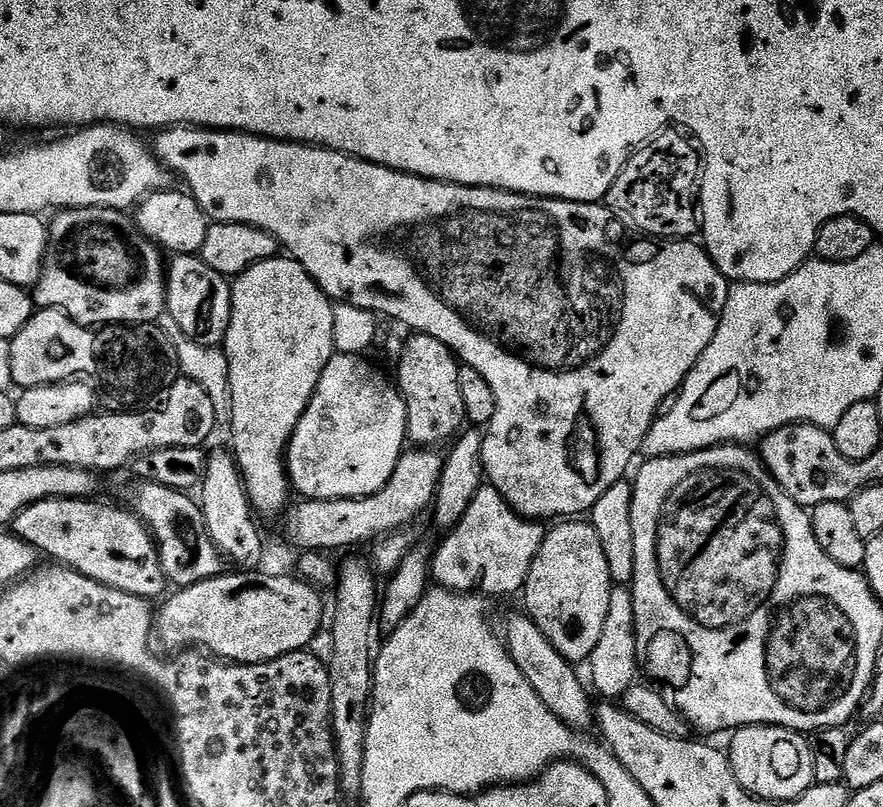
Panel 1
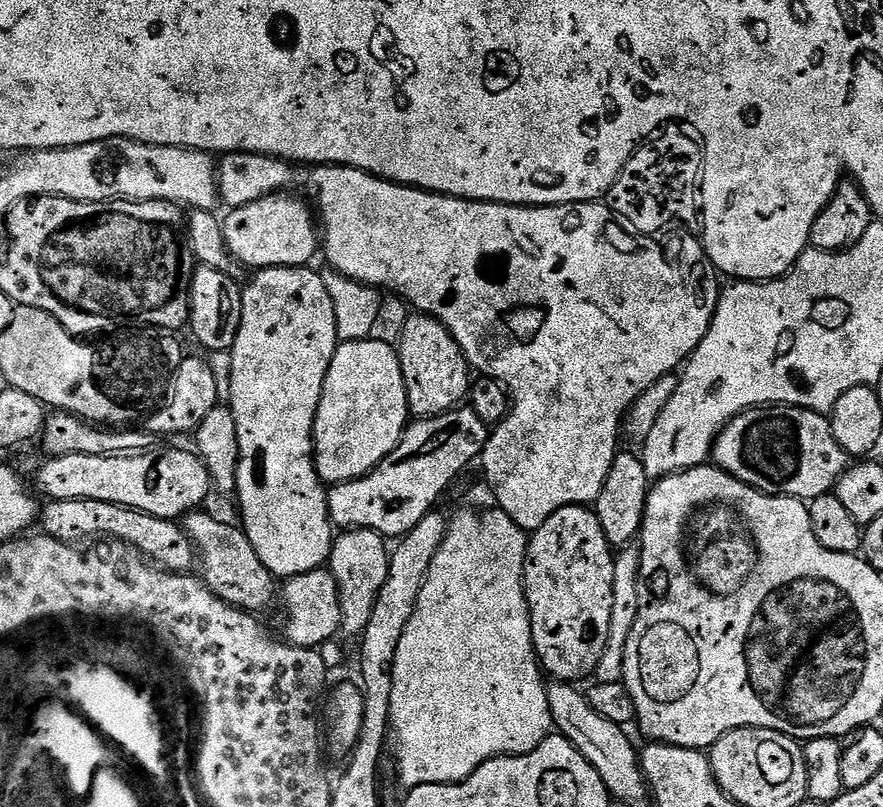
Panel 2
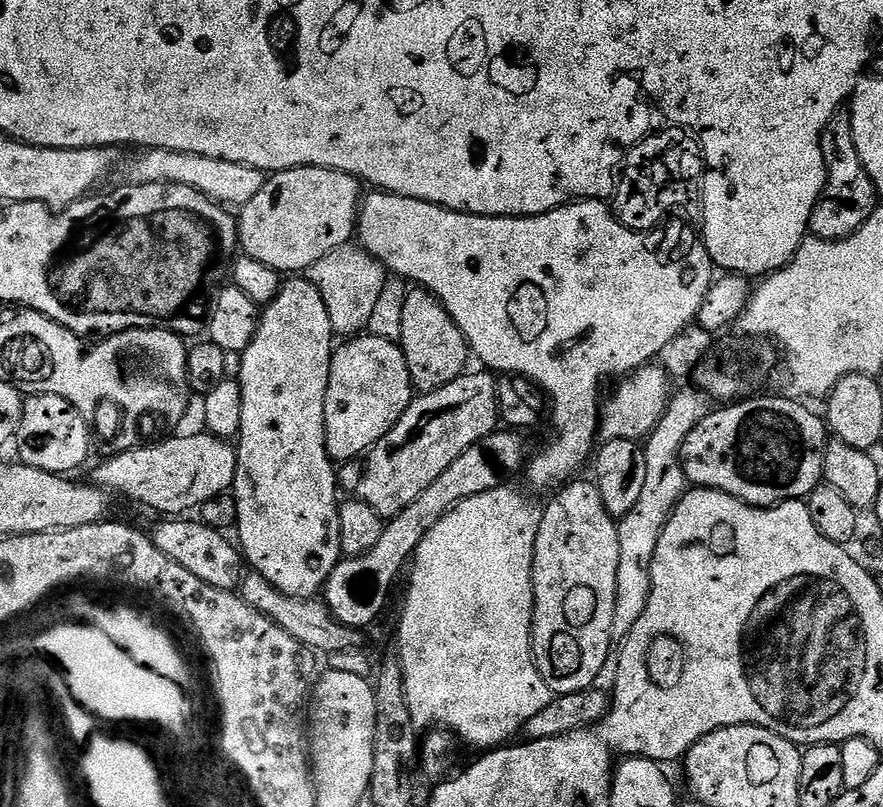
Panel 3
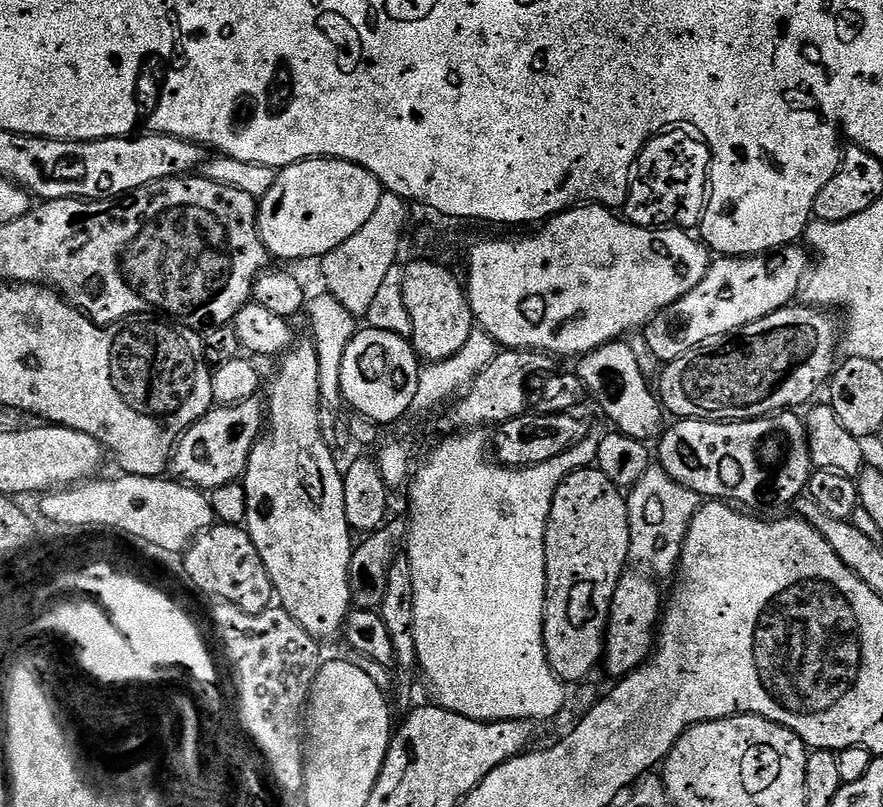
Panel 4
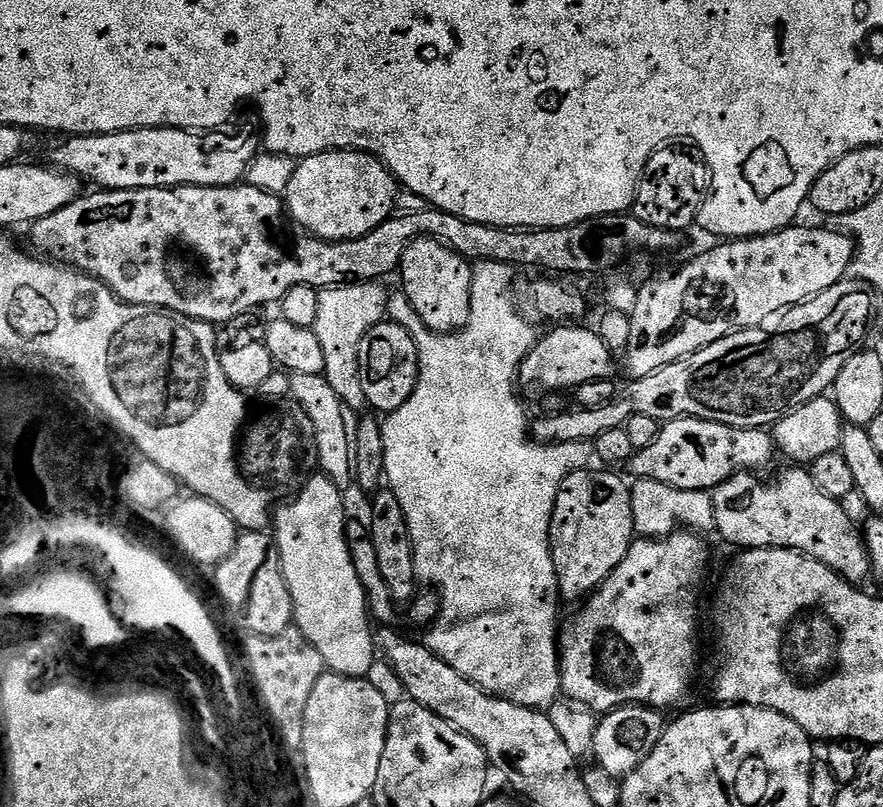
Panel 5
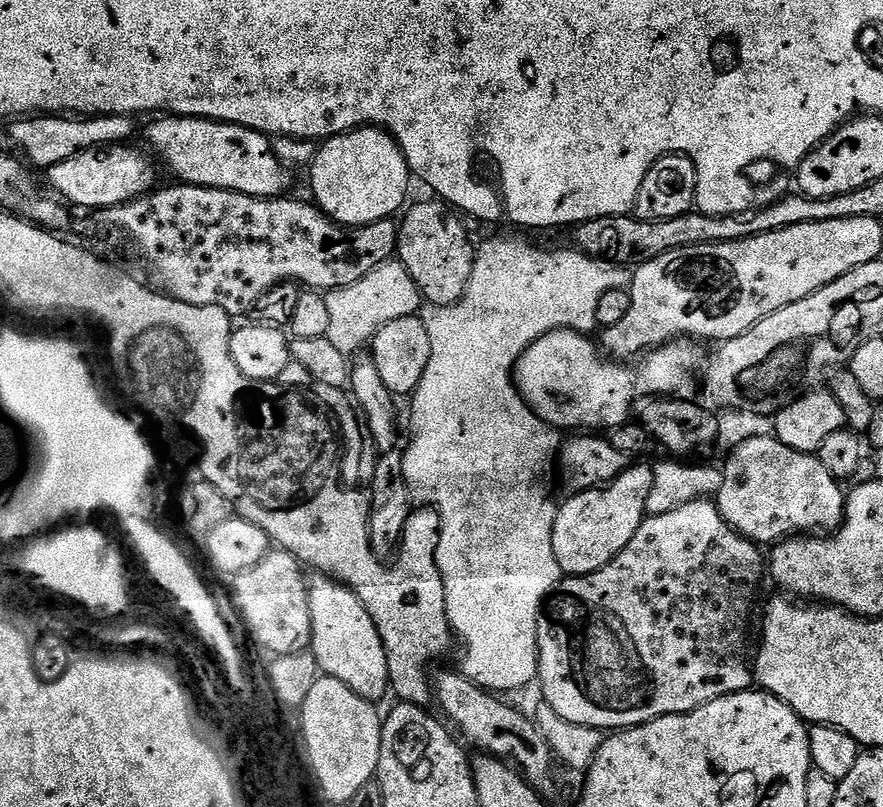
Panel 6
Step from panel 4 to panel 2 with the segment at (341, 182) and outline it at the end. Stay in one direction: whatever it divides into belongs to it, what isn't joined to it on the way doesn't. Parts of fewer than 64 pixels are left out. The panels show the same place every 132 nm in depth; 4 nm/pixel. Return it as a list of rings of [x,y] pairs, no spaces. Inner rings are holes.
[[[290,195],[264,196],[258,202],[231,209],[229,216],[223,217],[226,246],[245,269],[303,268],[318,256],[317,217],[307,199],[299,200]]]

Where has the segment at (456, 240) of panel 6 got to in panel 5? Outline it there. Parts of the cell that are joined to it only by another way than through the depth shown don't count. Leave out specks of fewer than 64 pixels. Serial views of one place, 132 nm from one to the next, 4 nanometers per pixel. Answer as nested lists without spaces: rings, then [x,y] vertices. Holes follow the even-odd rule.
[[[419,236],[406,246],[400,259],[399,287],[410,300],[418,316],[430,331],[437,334],[459,332],[470,318],[470,290],[472,289],[472,264],[440,240]]]

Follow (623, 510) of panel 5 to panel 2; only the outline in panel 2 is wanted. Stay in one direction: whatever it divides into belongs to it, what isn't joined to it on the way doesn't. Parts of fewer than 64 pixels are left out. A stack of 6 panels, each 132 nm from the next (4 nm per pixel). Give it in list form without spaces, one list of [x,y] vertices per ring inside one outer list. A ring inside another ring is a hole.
[[[575,504],[574,506],[566,506],[562,510],[558,510],[554,514],[550,514],[550,518],[546,518],[546,522],[542,522],[542,526],[538,526],[538,530],[531,533],[528,542],[528,556],[524,559],[524,593],[526,594],[526,602],[528,603],[528,613],[530,614],[530,622],[532,623],[532,647],[536,649],[536,659],[543,671],[547,673],[551,679],[556,682],[581,682],[587,676],[591,677],[595,673],[598,662],[602,658],[602,654],[608,645],[610,638],[610,610],[612,609],[612,599],[614,598],[614,549],[608,543],[606,534],[602,534],[602,522],[598,522],[595,511],[591,507],[583,504]]]

